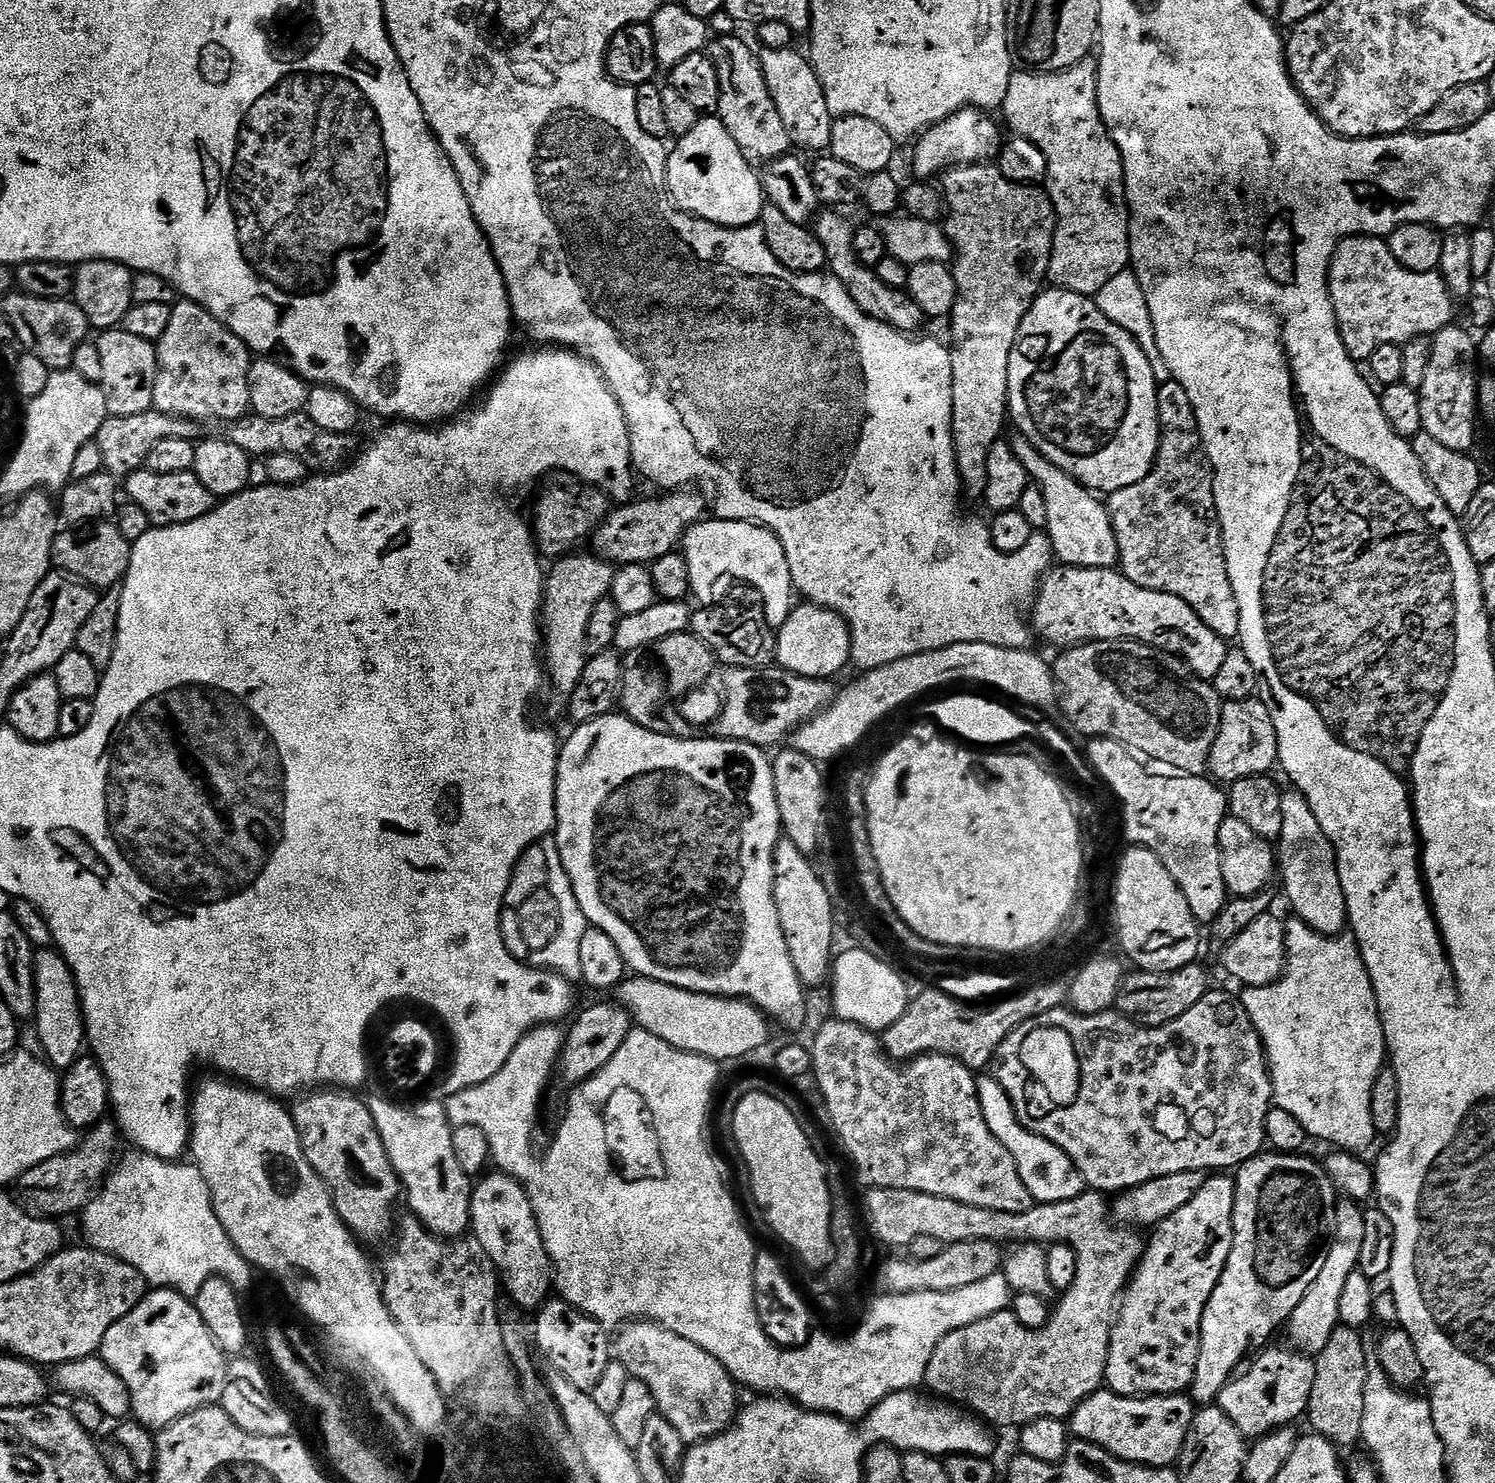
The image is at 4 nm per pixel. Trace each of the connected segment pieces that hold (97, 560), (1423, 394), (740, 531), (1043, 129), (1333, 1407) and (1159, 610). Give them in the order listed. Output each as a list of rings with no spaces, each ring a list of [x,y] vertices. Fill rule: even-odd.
[[[97,522],[60,530],[52,547],[52,563],[59,571],[89,584],[97,590],[115,588],[123,581],[130,566],[133,541],[128,540],[114,522]]]
[[[1449,326],[1441,328],[1435,336],[1432,337],[1432,353],[1430,354],[1430,366],[1426,369],[1426,378],[1422,381],[1422,386],[1418,389],[1420,394],[1420,401],[1422,402],[1422,429],[1430,434],[1430,438],[1435,438],[1436,441],[1442,442],[1442,446],[1450,446],[1450,450],[1458,450],[1459,452],[1471,453],[1472,447],[1476,444],[1476,416],[1478,420],[1478,371],[1476,372],[1476,364],[1478,368],[1478,344],[1474,339],[1472,341],[1473,333],[1467,327],[1455,328]]]
[[[705,518],[685,532],[682,551],[690,566],[691,595],[697,596],[701,605],[713,603],[712,580],[733,576],[744,584],[753,584],[760,591],[760,596],[764,599],[764,616],[772,629],[779,630],[784,625],[794,607],[792,575],[788,559],[782,550],[782,542],[769,528],[750,524],[746,520]]]
[[[1089,58],[1061,72],[1013,71],[1002,105],[1003,123],[1006,128],[1008,123],[1009,133],[1034,142],[1034,146],[1046,154],[1046,191],[1056,211],[1048,280],[1055,287],[1089,298],[1095,297],[1096,292],[1114,278],[1114,274],[1129,267],[1132,254],[1128,237],[1128,196],[1124,193],[1124,163],[1098,110],[1096,65],[1097,61]]]
[[[1338,1326],[1334,1334],[1330,1334],[1330,1342],[1326,1342],[1326,1350],[1315,1353],[1316,1373],[1314,1374],[1314,1390],[1310,1390],[1310,1402],[1306,1420],[1312,1423],[1311,1431],[1324,1436],[1331,1444],[1341,1449],[1351,1444],[1359,1445],[1362,1440],[1362,1414],[1366,1414],[1366,1386],[1368,1385],[1369,1349],[1364,1349],[1364,1340],[1355,1328]]]
[[[1056,566],[1038,585],[1030,624],[1035,635],[1063,650],[1095,640],[1123,640],[1153,644],[1168,652],[1180,652],[1196,660],[1195,675],[1211,682],[1226,658],[1229,645],[1182,598],[1158,590],[1146,590],[1116,568]]]

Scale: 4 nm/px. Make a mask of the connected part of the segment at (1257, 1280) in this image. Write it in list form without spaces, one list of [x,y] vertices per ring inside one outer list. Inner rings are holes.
[[[1268,1150],[1235,1169],[1234,1238],[1222,1278],[1218,1278],[1218,1286],[1214,1286],[1214,1294],[1210,1294],[1210,1302],[1206,1302],[1206,1310],[1202,1314],[1198,1366],[1190,1389],[1191,1399],[1197,1405],[1208,1406],[1219,1401],[1221,1390],[1237,1375],[1239,1364],[1251,1350],[1252,1343],[1267,1345],[1271,1341],[1268,1339],[1279,1328],[1281,1331],[1285,1327],[1298,1302],[1302,1302],[1306,1290],[1310,1290],[1314,1278],[1318,1278],[1322,1265],[1326,1263],[1328,1247],[1332,1245],[1336,1229],[1338,1193],[1324,1171],[1323,1163],[1316,1161],[1315,1164],[1304,1155]]]

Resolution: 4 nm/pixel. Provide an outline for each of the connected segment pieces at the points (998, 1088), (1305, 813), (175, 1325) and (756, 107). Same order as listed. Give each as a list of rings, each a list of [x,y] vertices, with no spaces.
[[[994,1078],[981,1079],[976,1089],[978,1102],[986,1118],[986,1126],[990,1126],[994,1138],[998,1138],[998,1142],[1002,1142],[1006,1150],[1010,1150],[1018,1166],[1018,1174],[1026,1190],[1030,1190],[1033,1201],[1038,1204],[1053,1204],[1066,1202],[1070,1198],[1078,1198],[1081,1192],[1085,1191],[1086,1185],[1072,1159],[1061,1148],[1054,1146],[1054,1142],[1034,1134],[1028,1128],[1023,1128],[1008,1097],[1004,1095],[1002,1086]]]
[[[1285,791],[1280,813],[1282,834],[1278,841],[1278,880],[1284,883],[1288,904],[1296,911],[1293,912],[1295,919],[1306,922],[1306,926],[1323,936],[1341,935],[1348,924],[1348,911],[1342,882],[1338,878],[1334,846],[1326,834],[1322,834],[1322,826],[1318,826],[1318,818],[1314,818],[1302,793]]]
[[[173,1288],[149,1291],[126,1318],[114,1322],[114,1326],[106,1330],[106,1338],[102,1338],[98,1356],[126,1382],[132,1399],[131,1415],[149,1430],[164,1428],[194,1410],[219,1405],[224,1399],[229,1366],[226,1353],[210,1334],[206,1322],[202,1322],[202,1314],[198,1314],[195,1303]]]
[[[720,36],[709,43],[707,53],[712,57],[718,70],[720,83],[720,101],[716,107],[718,119],[730,130],[730,138],[738,146],[753,166],[763,166],[780,156],[789,155],[793,147],[786,122],[778,114],[778,106],[768,89],[764,72],[760,69],[759,55],[744,40],[736,36]]]

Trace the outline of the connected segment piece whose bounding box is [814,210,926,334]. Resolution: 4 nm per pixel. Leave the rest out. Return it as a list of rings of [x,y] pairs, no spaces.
[[[824,210],[817,215],[814,221],[814,231],[818,242],[822,242],[822,250],[826,250],[827,271],[842,282],[842,286],[850,294],[850,298],[854,298],[854,302],[867,316],[883,324],[889,324],[899,332],[919,333],[919,328],[926,323],[922,306],[918,306],[918,302],[914,302],[914,298],[908,295],[907,291],[886,286],[886,282],[882,282],[876,277],[873,269],[858,262],[852,249],[853,225],[848,225],[847,218],[840,215],[844,214],[836,210]]]

